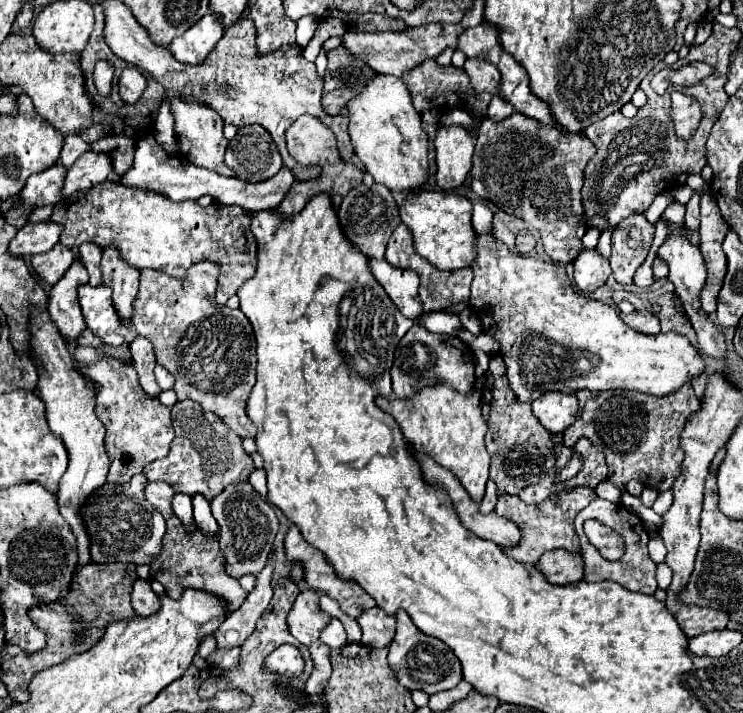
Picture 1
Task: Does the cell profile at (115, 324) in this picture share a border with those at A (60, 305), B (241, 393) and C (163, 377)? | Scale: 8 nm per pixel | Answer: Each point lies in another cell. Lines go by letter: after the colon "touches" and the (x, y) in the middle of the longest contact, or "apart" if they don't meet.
A: touches (80, 304)
B: touches (133, 329)
C: apart

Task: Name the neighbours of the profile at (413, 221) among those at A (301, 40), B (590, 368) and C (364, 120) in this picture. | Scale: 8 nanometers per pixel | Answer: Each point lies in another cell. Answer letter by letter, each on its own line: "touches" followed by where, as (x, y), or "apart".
A: apart
B: touches (476, 250)
C: touches (414, 193)

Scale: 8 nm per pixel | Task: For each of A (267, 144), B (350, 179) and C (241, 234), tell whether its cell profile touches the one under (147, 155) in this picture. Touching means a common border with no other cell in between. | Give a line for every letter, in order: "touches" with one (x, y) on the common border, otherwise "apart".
A: touches (258, 181)
B: touches (286, 193)
C: touches (155, 192)

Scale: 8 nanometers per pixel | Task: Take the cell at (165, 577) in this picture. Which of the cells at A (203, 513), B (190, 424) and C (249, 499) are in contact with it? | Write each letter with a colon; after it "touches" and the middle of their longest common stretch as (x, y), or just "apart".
A: touches (206, 535)
B: touches (167, 483)
C: touches (223, 560)

